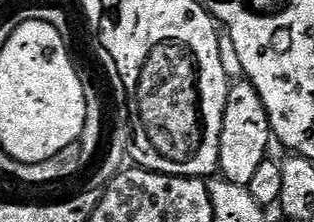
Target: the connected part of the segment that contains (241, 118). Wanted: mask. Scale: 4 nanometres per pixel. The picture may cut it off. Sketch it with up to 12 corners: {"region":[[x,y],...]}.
{"region":[[246,78],[227,90],[219,172],[245,188],[268,159],[265,102]]}

